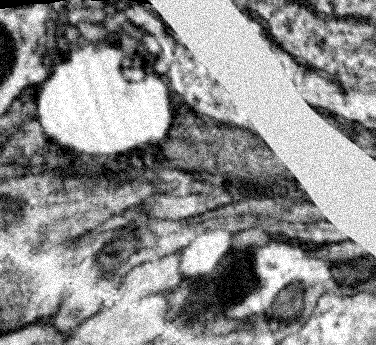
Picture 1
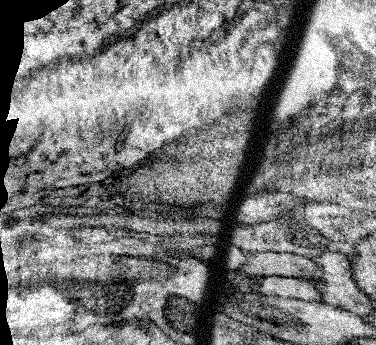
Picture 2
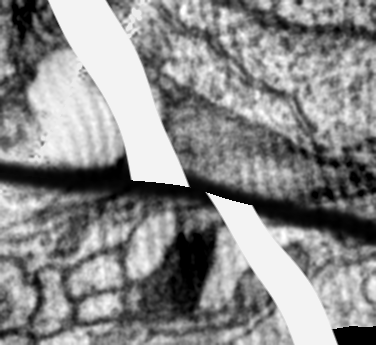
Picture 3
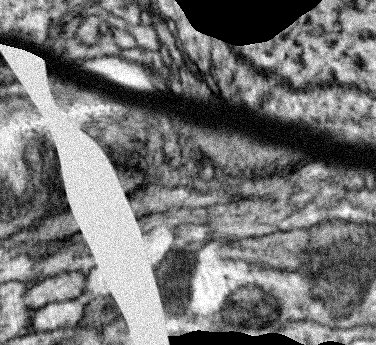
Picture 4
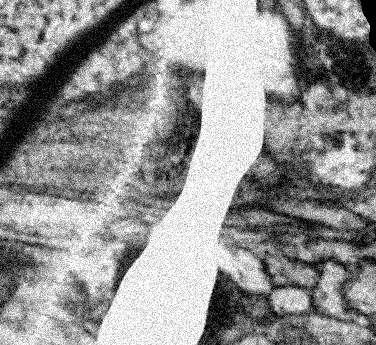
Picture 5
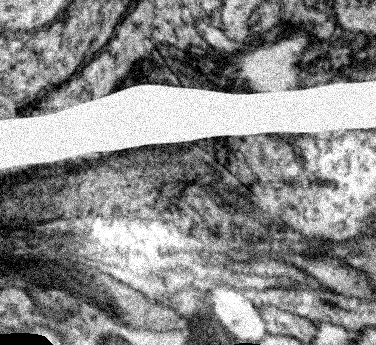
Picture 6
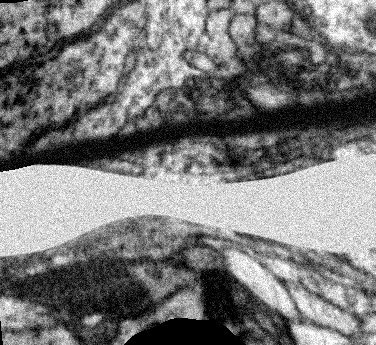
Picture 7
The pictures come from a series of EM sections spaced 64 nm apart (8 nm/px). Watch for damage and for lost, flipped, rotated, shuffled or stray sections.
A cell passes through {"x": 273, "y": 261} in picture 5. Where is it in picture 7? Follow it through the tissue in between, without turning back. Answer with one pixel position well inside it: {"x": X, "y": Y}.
{"x": 320, "y": 312}

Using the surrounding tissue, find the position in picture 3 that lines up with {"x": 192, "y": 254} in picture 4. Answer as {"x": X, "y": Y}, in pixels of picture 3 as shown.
{"x": 198, "y": 250}

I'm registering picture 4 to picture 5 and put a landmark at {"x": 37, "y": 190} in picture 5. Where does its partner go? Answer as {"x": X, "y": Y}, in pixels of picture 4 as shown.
{"x": 280, "y": 173}

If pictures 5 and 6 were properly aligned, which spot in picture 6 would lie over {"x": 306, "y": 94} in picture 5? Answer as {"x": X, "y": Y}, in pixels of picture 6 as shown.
{"x": 308, "y": 138}

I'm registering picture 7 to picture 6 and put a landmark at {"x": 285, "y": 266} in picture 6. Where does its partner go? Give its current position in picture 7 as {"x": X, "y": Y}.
{"x": 288, "y": 162}

